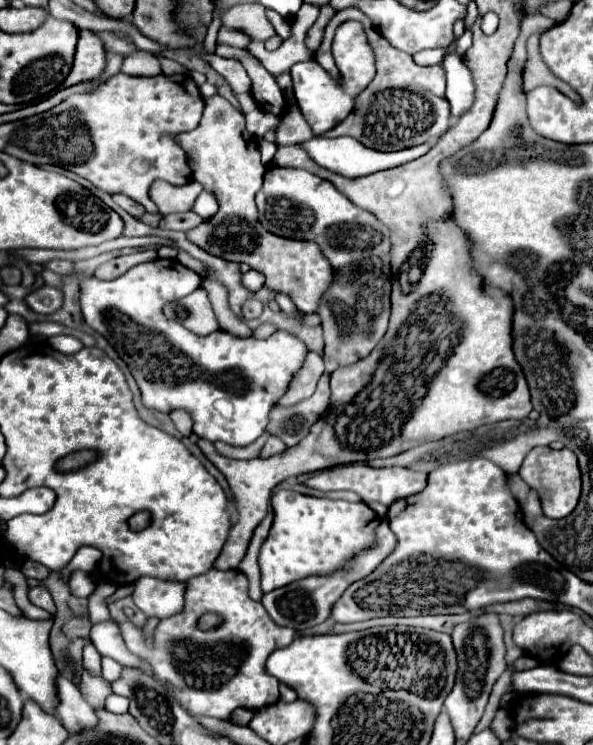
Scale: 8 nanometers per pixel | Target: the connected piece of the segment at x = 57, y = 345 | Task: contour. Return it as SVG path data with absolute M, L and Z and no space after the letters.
M67 335L58 336L54 339L49 338L47 342L51 348L66 355L74 354L83 348L83 345L76 345L76 339L71 339Z

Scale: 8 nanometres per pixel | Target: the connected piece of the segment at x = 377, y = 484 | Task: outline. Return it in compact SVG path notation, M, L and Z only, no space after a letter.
M355 462L355 464L341 464L329 470L323 470L319 474L315 474L313 478L307 480L307 486L317 488L317 490L353 490L361 496L363 502L375 500L381 502L385 506L391 506L395 500L413 496L417 492L421 492L427 486L427 474L423 472L415 472L409 468L373 468L367 462Z

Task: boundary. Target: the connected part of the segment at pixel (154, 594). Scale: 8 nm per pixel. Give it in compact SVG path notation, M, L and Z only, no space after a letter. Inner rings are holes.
M139 578L132 598L135 604L151 618L167 618L183 610L185 604L185 582L163 582L157 578Z

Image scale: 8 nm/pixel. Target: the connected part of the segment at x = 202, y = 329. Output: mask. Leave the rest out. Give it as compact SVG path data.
M197 288L189 296L167 304L165 316L183 324L187 330L191 330L199 336L207 336L209 332L219 329L211 302L205 296L203 288Z

